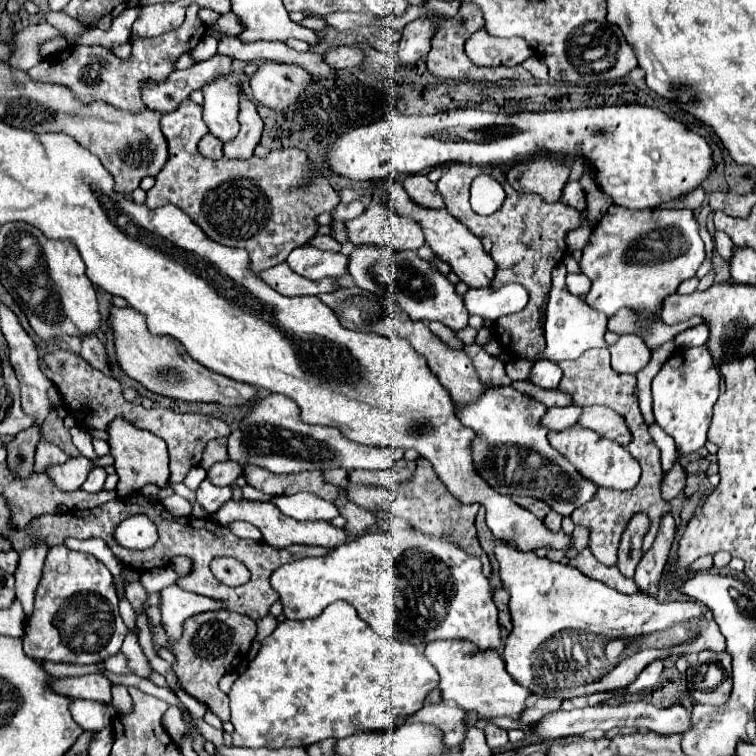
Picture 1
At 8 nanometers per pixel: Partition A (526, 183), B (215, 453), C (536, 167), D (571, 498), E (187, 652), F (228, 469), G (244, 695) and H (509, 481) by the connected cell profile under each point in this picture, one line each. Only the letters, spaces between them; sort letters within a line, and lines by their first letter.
A C
B
D H
E
F
G

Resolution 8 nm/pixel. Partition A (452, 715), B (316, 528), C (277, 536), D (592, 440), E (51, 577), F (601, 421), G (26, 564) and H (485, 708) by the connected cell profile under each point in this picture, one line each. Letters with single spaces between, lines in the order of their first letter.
A
B C
D
E
F
G
H

